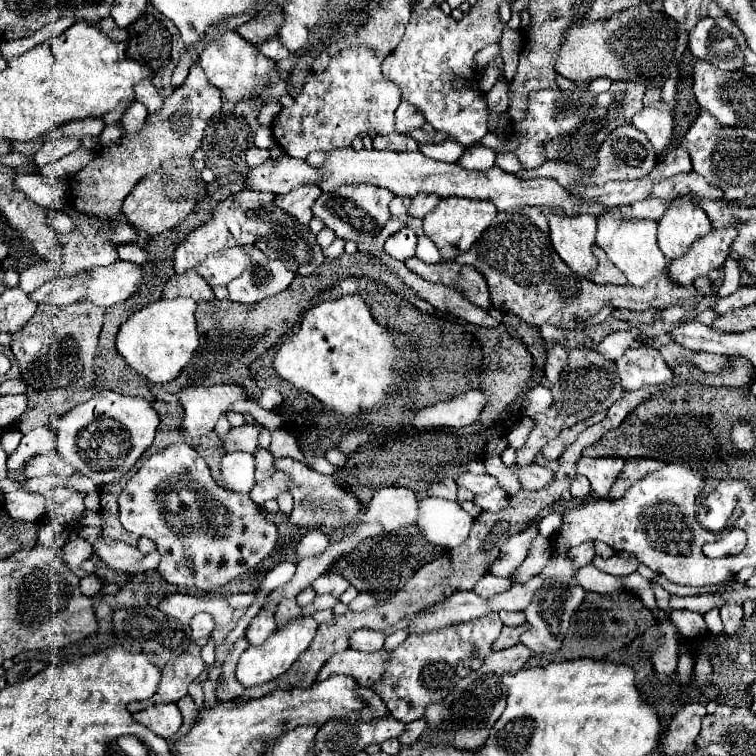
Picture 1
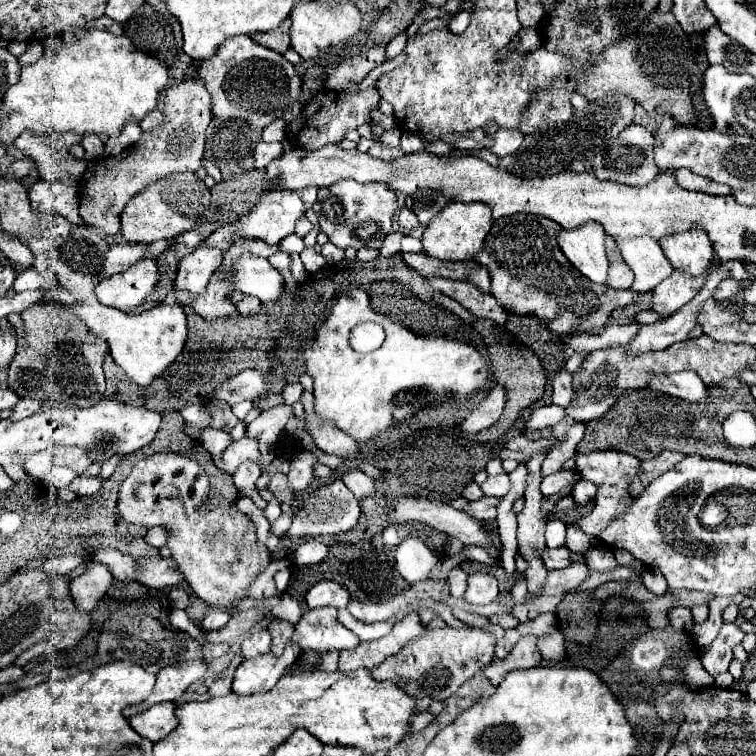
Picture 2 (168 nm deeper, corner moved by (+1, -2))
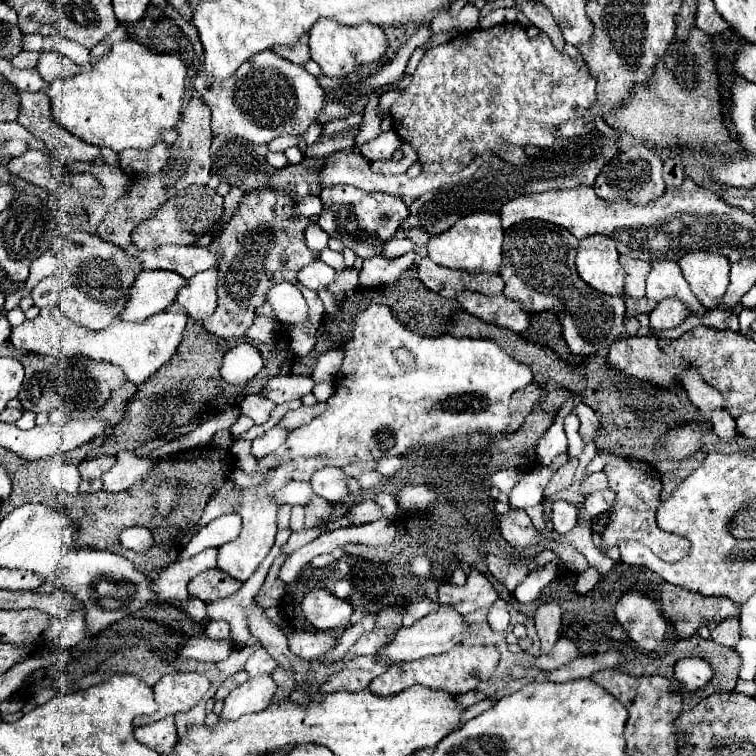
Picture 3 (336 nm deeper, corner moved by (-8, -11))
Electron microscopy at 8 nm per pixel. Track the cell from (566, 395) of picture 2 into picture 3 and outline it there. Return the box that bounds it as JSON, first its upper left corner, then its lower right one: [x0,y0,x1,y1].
[573,402,601,438]

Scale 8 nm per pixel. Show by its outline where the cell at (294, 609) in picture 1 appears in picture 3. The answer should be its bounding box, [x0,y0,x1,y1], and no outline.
[271,668,295,700]

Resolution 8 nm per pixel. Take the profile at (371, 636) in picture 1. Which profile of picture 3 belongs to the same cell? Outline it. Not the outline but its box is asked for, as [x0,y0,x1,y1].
[289,630,339,660]

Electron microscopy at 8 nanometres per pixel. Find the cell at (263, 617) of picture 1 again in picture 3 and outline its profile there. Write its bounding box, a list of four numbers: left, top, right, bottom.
[245,648,277,676]

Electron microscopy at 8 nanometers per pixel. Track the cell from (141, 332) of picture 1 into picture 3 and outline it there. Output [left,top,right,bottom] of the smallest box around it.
[9,306,187,386]

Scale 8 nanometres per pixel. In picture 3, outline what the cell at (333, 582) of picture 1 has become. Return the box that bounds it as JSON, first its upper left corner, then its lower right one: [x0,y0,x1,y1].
[303,588,353,630]

